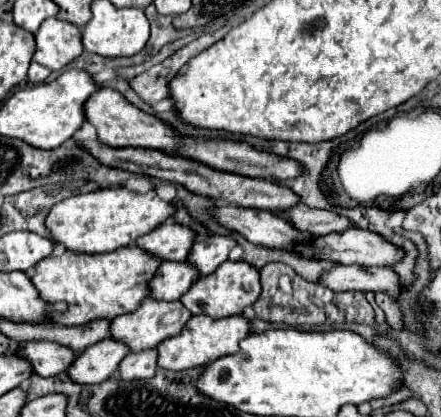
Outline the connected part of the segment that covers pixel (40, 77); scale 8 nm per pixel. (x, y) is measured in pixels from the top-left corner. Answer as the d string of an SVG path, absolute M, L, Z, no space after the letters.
M31 62L31 66L29 66L29 82L33 82L33 84L45 82L49 74L51 74L51 72L49 72L45 66L41 66L41 64L37 64L37 62Z

